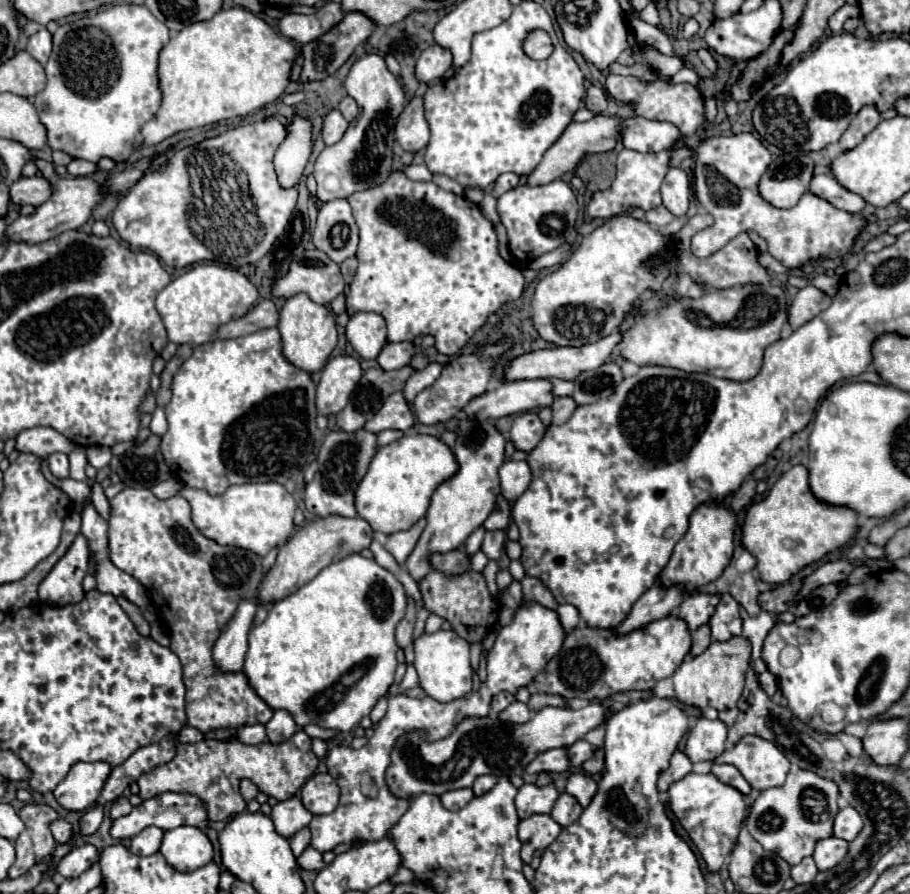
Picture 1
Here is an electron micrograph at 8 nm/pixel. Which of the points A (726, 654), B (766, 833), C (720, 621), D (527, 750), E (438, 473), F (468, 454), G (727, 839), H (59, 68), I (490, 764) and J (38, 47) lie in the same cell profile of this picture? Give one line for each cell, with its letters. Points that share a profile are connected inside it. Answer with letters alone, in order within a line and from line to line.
A
B
C
D I
E
F
G
H
J

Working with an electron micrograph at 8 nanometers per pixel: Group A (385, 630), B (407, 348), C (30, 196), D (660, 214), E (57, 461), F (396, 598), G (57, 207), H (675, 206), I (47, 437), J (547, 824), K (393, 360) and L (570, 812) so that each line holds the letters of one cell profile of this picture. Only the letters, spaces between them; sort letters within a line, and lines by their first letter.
A F
B K
C
D
E
G
H
I
J
L

